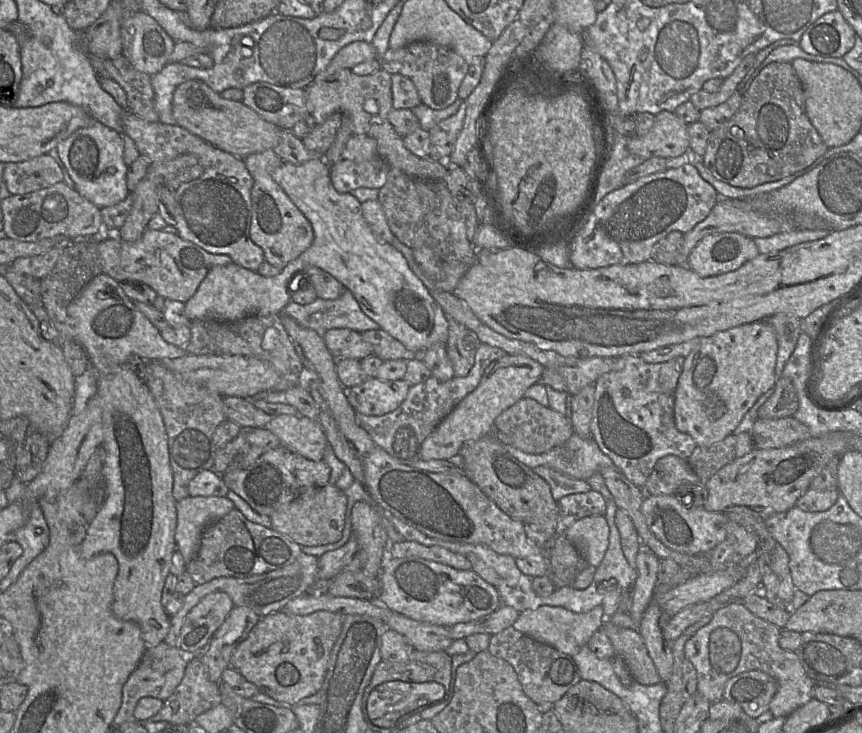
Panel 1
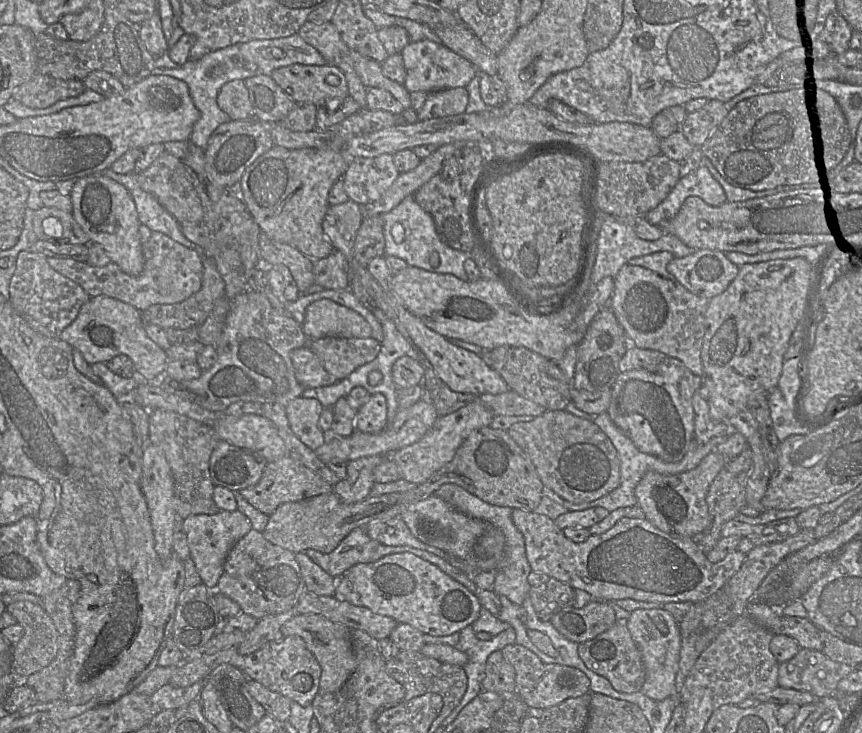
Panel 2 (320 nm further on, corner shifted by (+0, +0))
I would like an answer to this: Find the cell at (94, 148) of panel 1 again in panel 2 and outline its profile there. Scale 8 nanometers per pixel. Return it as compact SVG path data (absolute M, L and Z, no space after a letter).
M92 174L75 181L71 191L72 214L89 236L100 244L110 258L126 274L138 276L144 268L144 256L139 235L140 221L131 194L120 183L104 176Z

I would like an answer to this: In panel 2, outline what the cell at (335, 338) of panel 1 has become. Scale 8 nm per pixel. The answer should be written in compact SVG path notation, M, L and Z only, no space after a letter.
M307 345L294 349L291 359L296 379L305 389L322 387L338 381L328 374L319 358Z

